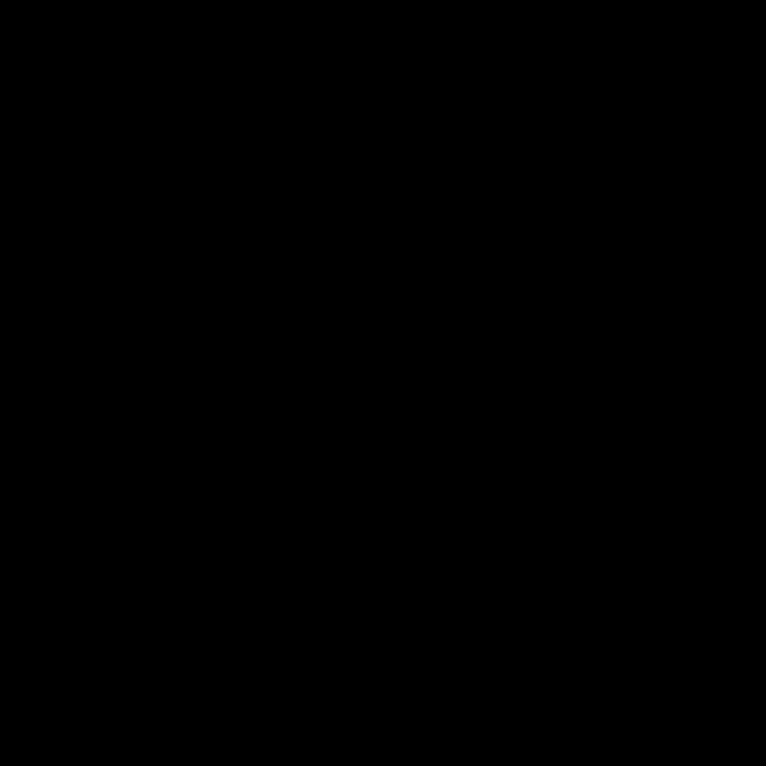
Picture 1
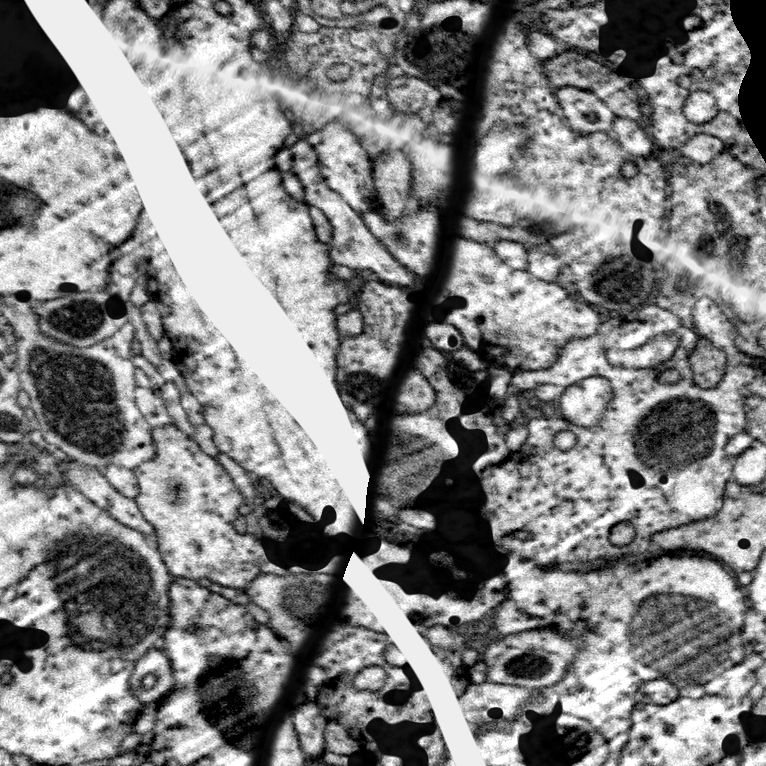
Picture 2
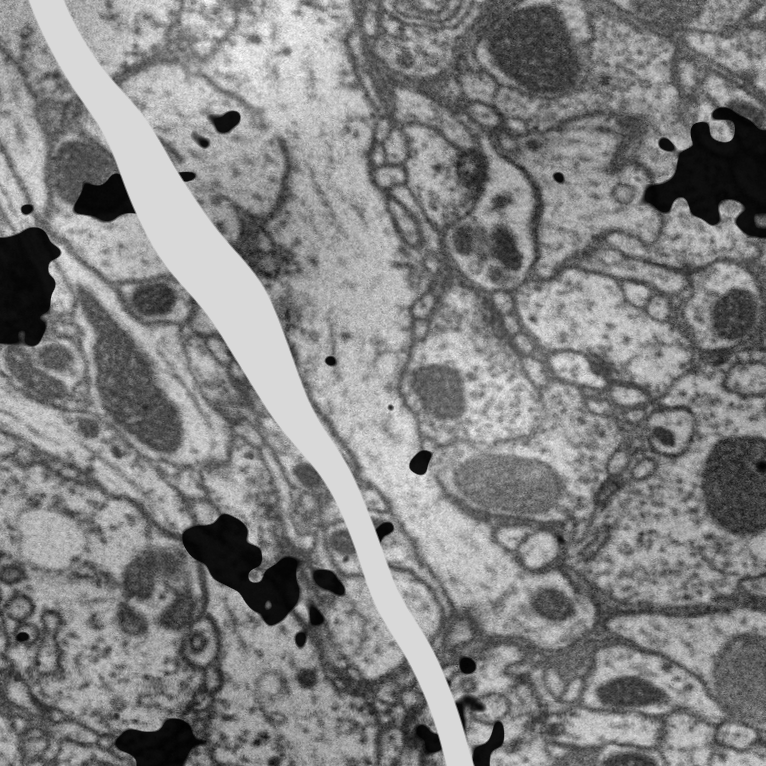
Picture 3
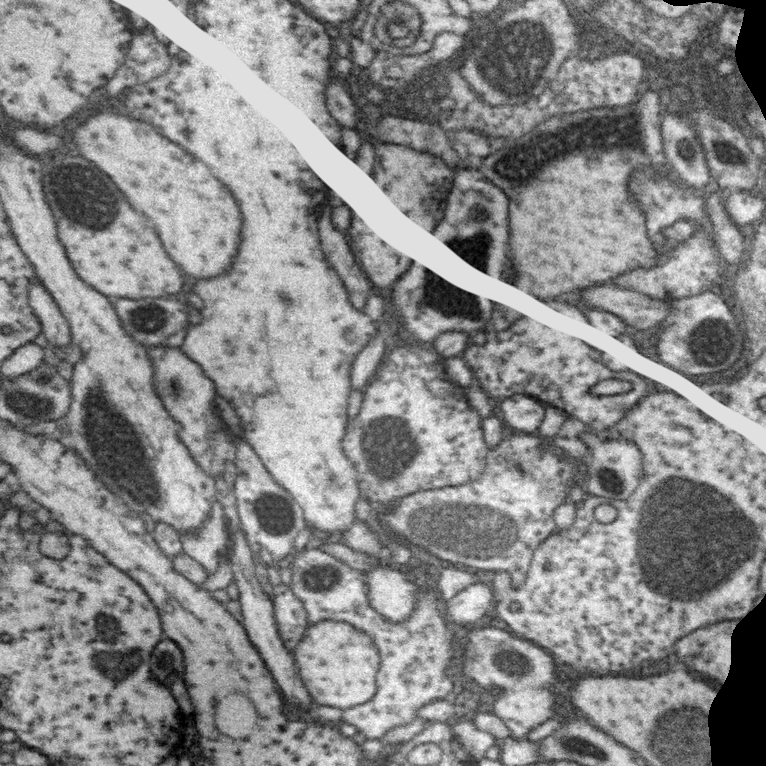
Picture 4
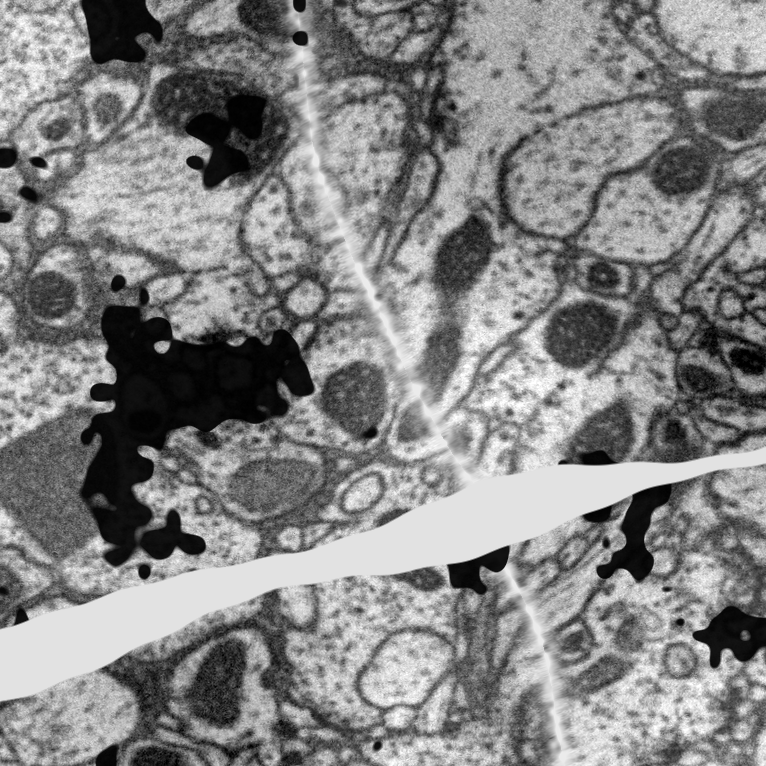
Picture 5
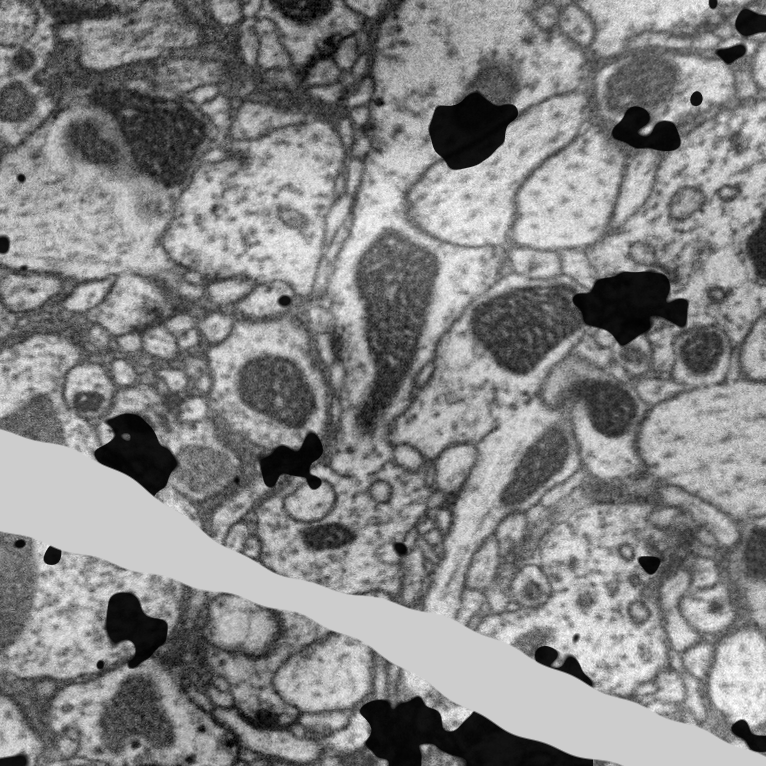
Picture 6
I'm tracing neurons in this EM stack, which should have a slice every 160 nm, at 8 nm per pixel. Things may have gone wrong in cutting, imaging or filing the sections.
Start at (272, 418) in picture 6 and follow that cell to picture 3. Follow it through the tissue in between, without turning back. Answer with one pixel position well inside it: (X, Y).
(465, 381)

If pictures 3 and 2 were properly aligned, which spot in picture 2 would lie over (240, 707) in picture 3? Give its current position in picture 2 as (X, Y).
(220, 725)

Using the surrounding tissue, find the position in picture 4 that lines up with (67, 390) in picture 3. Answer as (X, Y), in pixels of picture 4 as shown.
(38, 411)

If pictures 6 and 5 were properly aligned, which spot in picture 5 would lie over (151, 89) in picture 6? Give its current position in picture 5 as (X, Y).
(221, 81)

